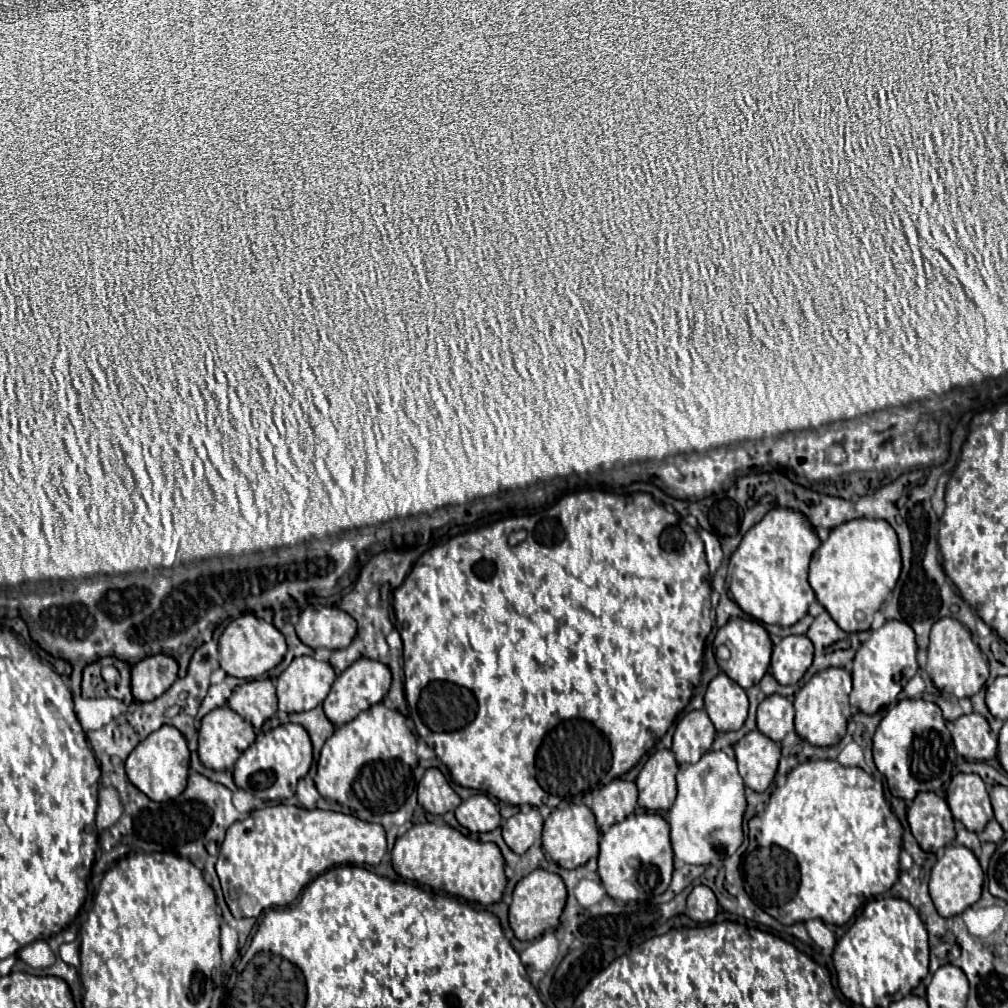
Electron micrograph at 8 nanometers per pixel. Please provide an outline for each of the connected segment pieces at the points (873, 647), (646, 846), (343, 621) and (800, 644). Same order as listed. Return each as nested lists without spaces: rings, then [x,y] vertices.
[[[886,621],[878,631],[872,631],[870,639],[862,643],[862,647],[854,657],[854,669],[852,669],[854,687],[850,693],[850,705],[860,709],[862,713],[872,715],[894,703],[902,687],[918,671],[916,649],[918,647],[914,641],[914,631],[902,621]]]
[[[656,813],[630,815],[612,825],[600,839],[598,875],[612,899],[636,901],[662,895],[672,879],[672,847],[668,843],[668,823]]]
[[[308,605],[300,613],[296,635],[312,649],[344,649],[356,635],[356,621],[338,607]]]
[[[788,635],[773,646],[770,673],[780,685],[798,683],[812,665],[812,657],[814,647],[806,635]]]

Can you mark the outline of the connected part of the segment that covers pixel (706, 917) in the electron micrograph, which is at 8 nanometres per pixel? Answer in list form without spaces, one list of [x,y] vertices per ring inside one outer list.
[[[696,885],[688,895],[688,917],[696,923],[710,923],[718,913],[718,901],[710,887]]]

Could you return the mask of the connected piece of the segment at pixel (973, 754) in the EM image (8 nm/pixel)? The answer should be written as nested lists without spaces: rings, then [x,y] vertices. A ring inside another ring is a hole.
[[[962,715],[952,723],[952,741],[956,751],[968,761],[986,761],[996,757],[998,739],[990,731],[988,721],[978,715]]]

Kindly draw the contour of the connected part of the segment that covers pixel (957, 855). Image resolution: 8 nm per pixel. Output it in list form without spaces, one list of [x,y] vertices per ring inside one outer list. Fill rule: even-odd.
[[[948,845],[944,855],[936,861],[930,873],[930,897],[942,917],[960,915],[964,909],[972,907],[980,895],[984,885],[984,871],[976,859],[976,855],[964,845]]]

